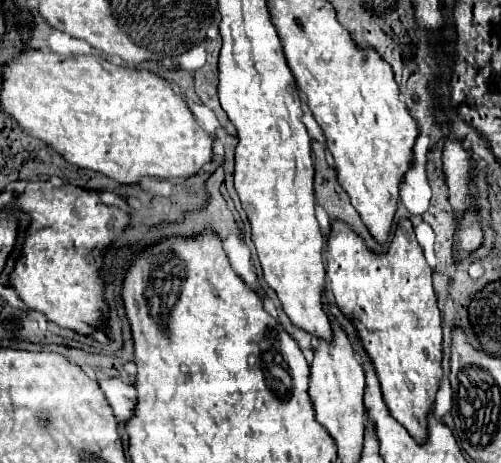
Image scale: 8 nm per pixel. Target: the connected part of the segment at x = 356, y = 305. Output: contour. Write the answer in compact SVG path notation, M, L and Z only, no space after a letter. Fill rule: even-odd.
M401 219L401 227L395 229L389 247L383 253L373 253L361 235L343 221L331 223L327 237L327 287L335 297L337 307L355 323L355 329L363 341L367 355L371 355L377 371L383 399L391 415L417 439L425 439L427 413L433 409L435 393L442 375L442 317L437 307L437 295L431 283L431 267L425 261L423 249L415 239L409 219Z

